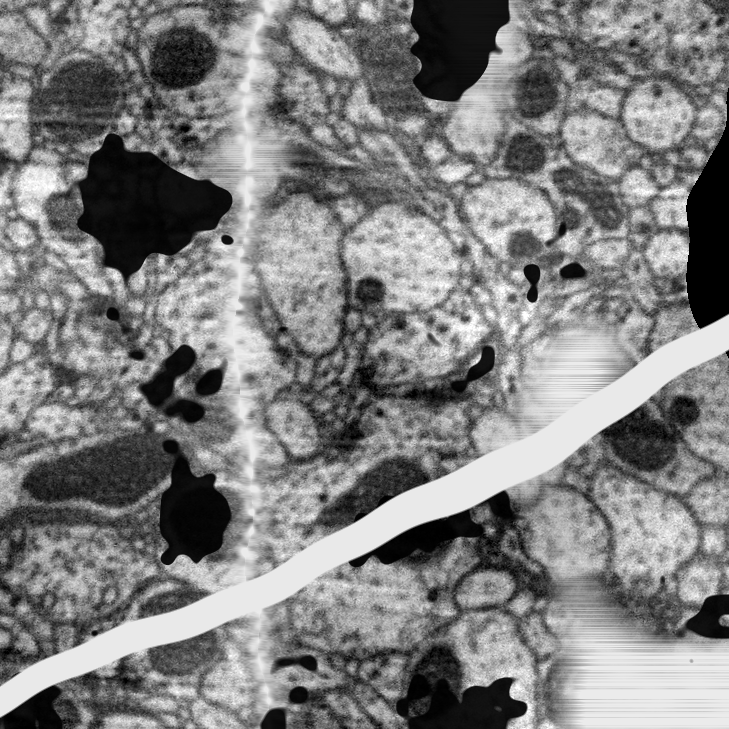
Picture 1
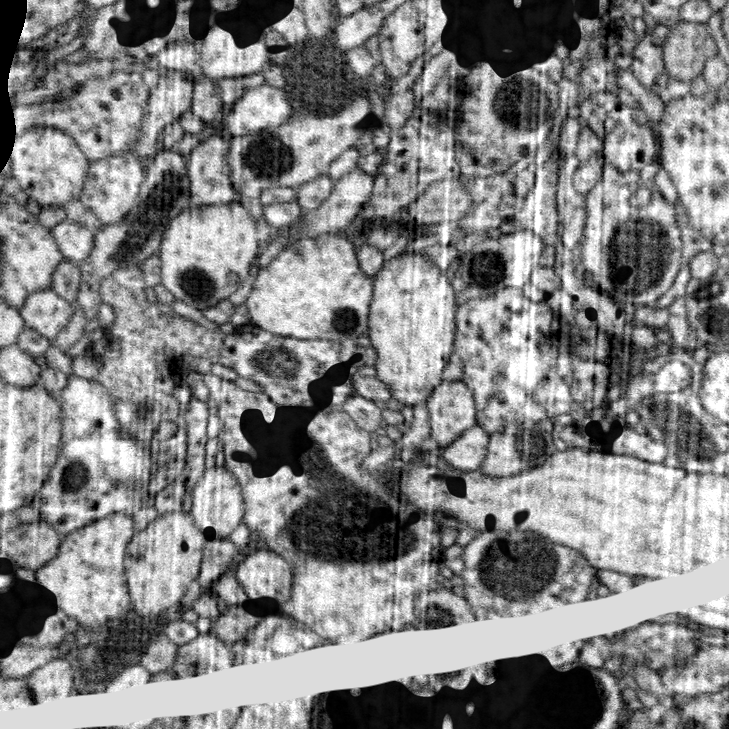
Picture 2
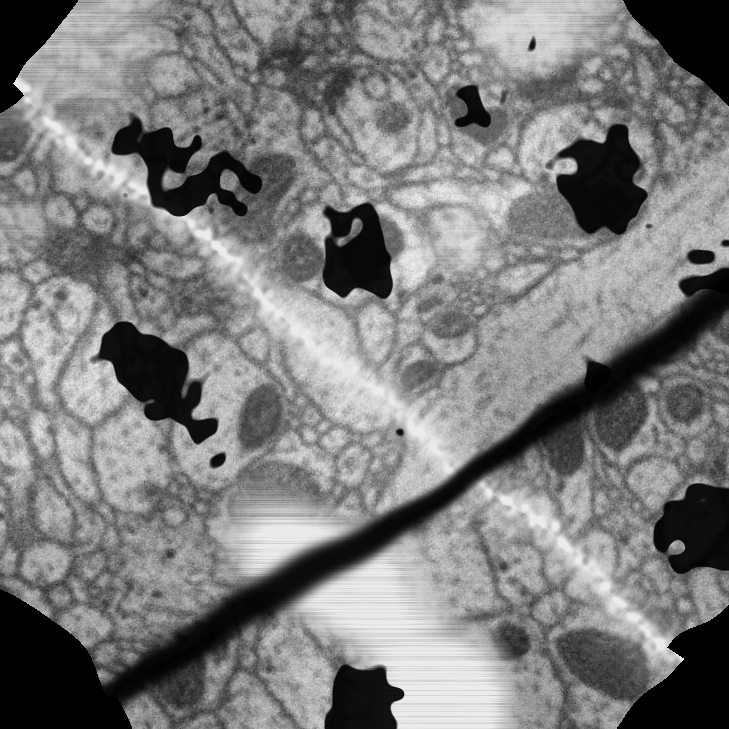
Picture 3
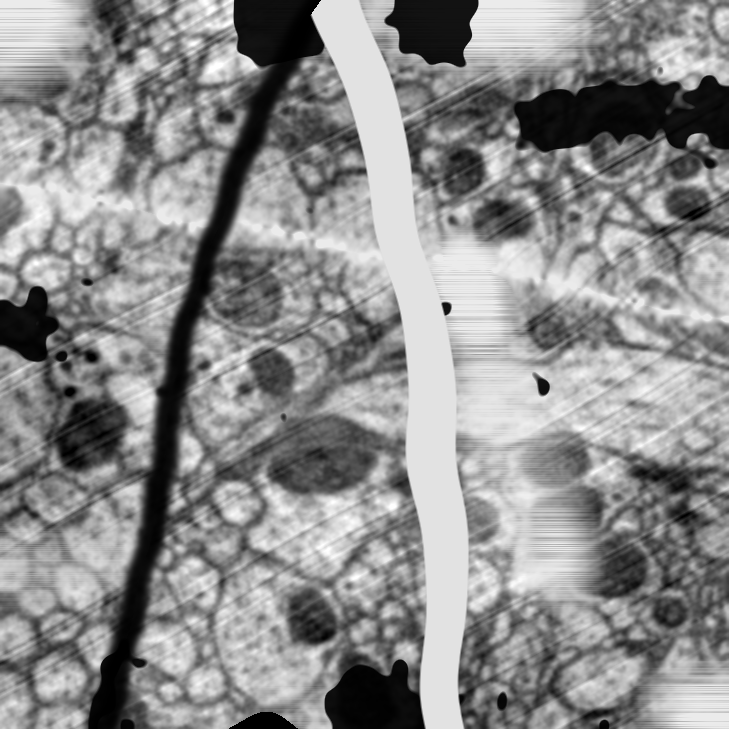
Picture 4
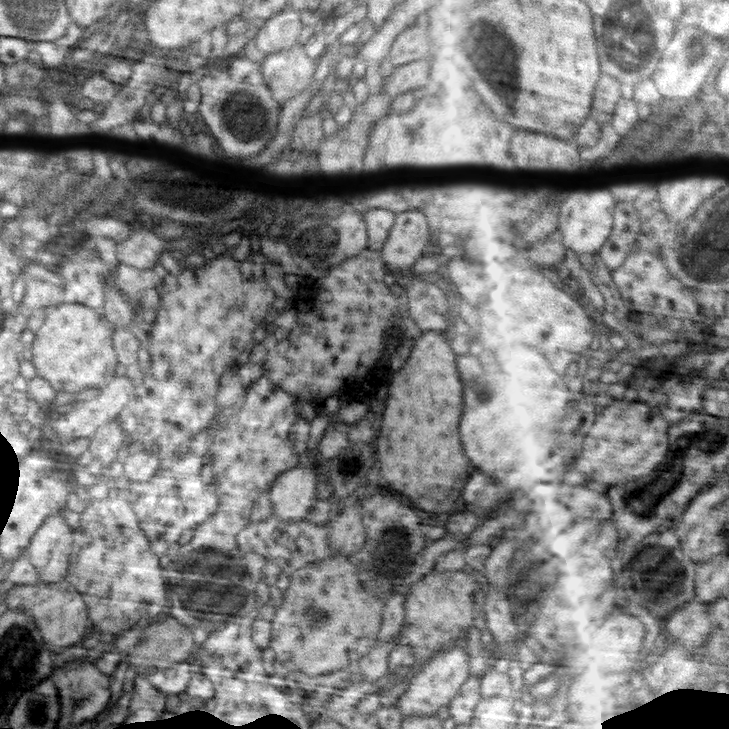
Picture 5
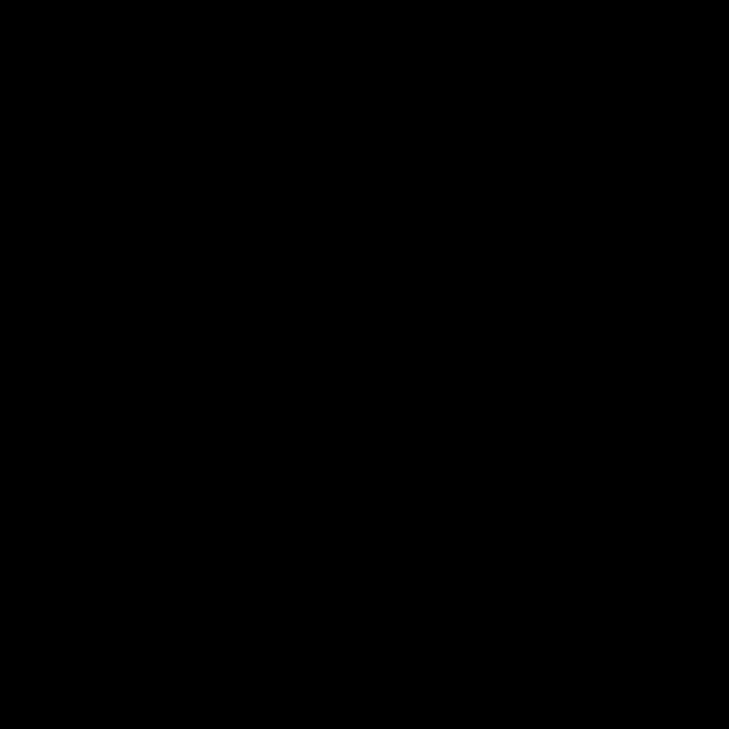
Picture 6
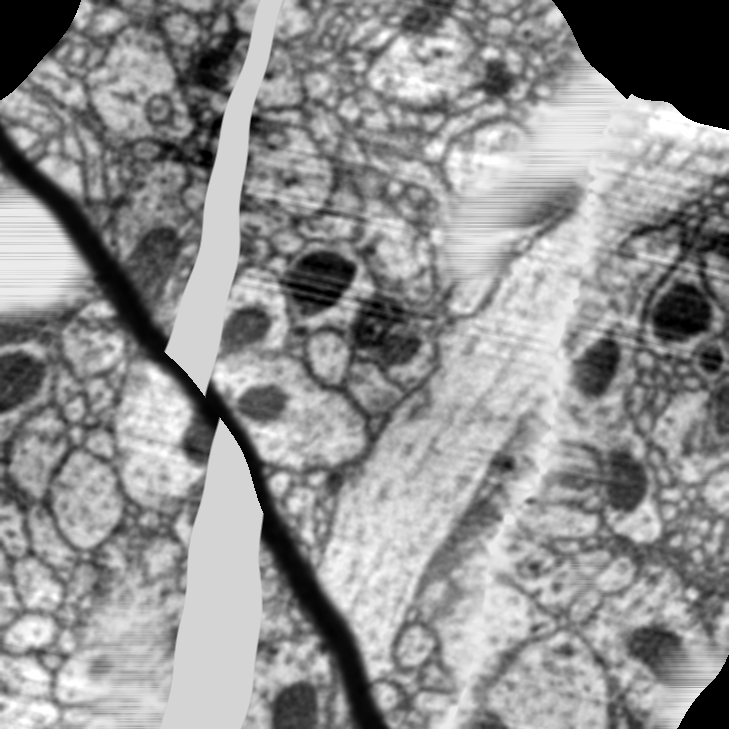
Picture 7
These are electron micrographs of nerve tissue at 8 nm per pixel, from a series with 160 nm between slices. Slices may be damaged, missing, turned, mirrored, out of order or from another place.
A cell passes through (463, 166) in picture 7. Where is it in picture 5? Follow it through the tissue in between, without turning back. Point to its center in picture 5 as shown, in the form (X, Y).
(73, 349)

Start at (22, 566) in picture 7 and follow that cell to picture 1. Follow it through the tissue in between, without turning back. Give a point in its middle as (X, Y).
(592, 142)

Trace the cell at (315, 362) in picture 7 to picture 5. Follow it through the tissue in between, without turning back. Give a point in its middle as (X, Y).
(408, 234)

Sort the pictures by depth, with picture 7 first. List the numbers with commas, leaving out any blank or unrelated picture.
7, 3, 4, 2, 1, 5

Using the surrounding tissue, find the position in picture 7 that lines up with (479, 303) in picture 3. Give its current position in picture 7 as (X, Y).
(436, 318)

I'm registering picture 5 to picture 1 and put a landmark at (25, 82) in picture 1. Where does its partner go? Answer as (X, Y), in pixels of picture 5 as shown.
(155, 610)

